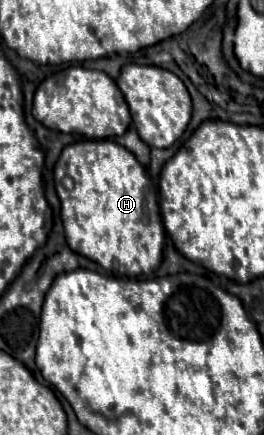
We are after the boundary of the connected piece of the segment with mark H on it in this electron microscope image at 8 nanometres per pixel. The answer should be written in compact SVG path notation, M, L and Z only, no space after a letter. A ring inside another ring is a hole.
M79 140L63 148L55 164L55 188L61 200L61 218L69 248L73 252L91 258L105 270L121 276L141 276L151 274L161 262L161 250L165 240L165 228L157 204L157 188L147 178L145 168L137 158L121 144L111 140ZM63 176L73 180L73 190L65 190L61 184Z

